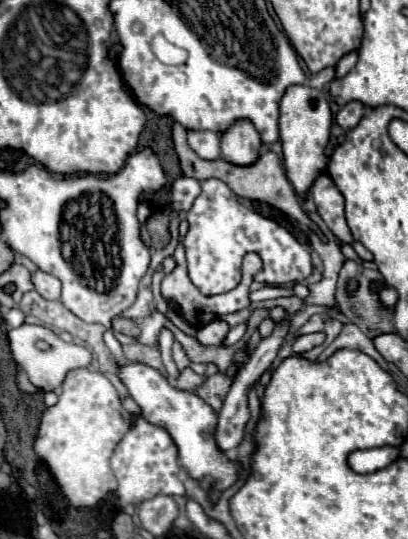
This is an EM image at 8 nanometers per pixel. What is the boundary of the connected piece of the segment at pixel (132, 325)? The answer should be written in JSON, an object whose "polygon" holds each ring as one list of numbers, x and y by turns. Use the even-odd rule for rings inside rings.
{"polygon":[[115,317,111,323,113,323,113,329,119,331,119,333,125,333,125,335,131,335,131,337,139,337,139,325,133,319]]}

